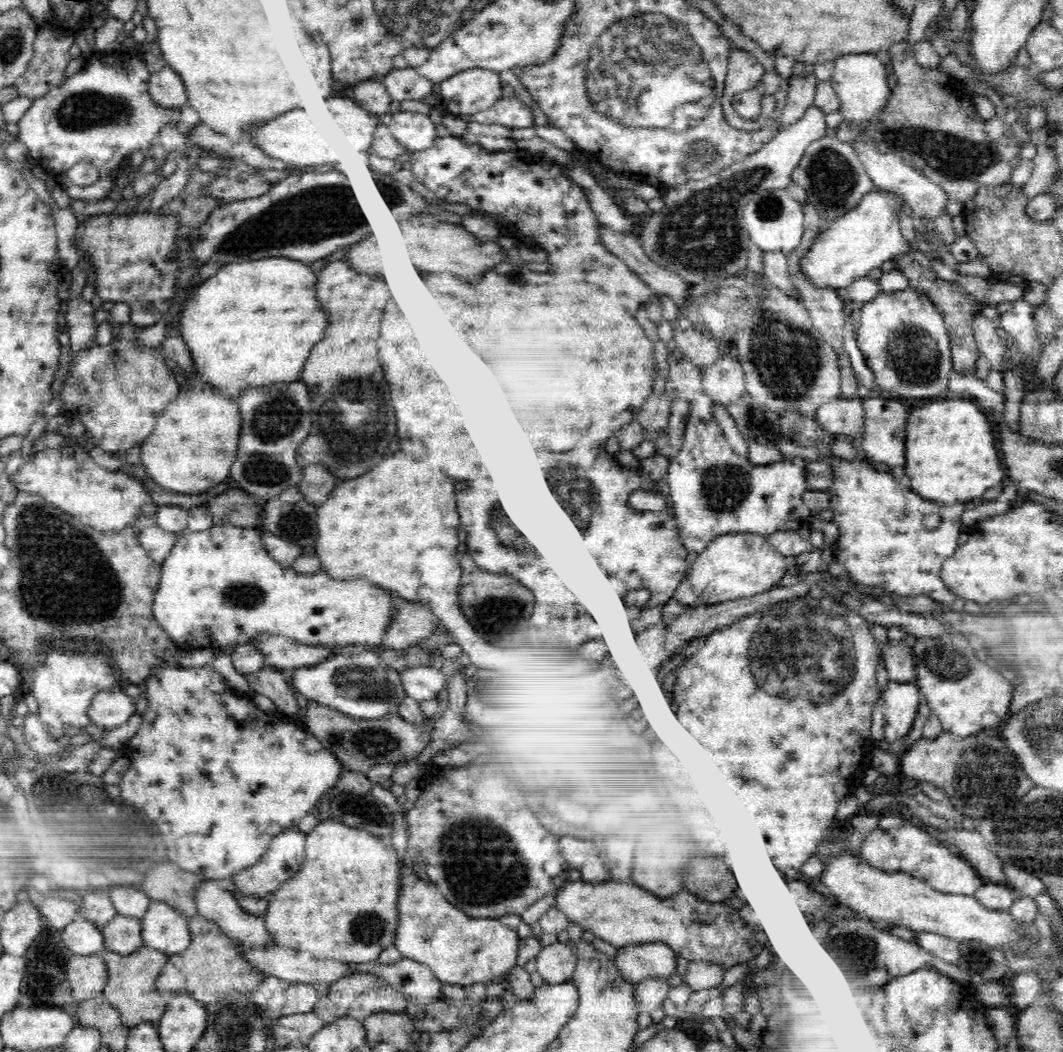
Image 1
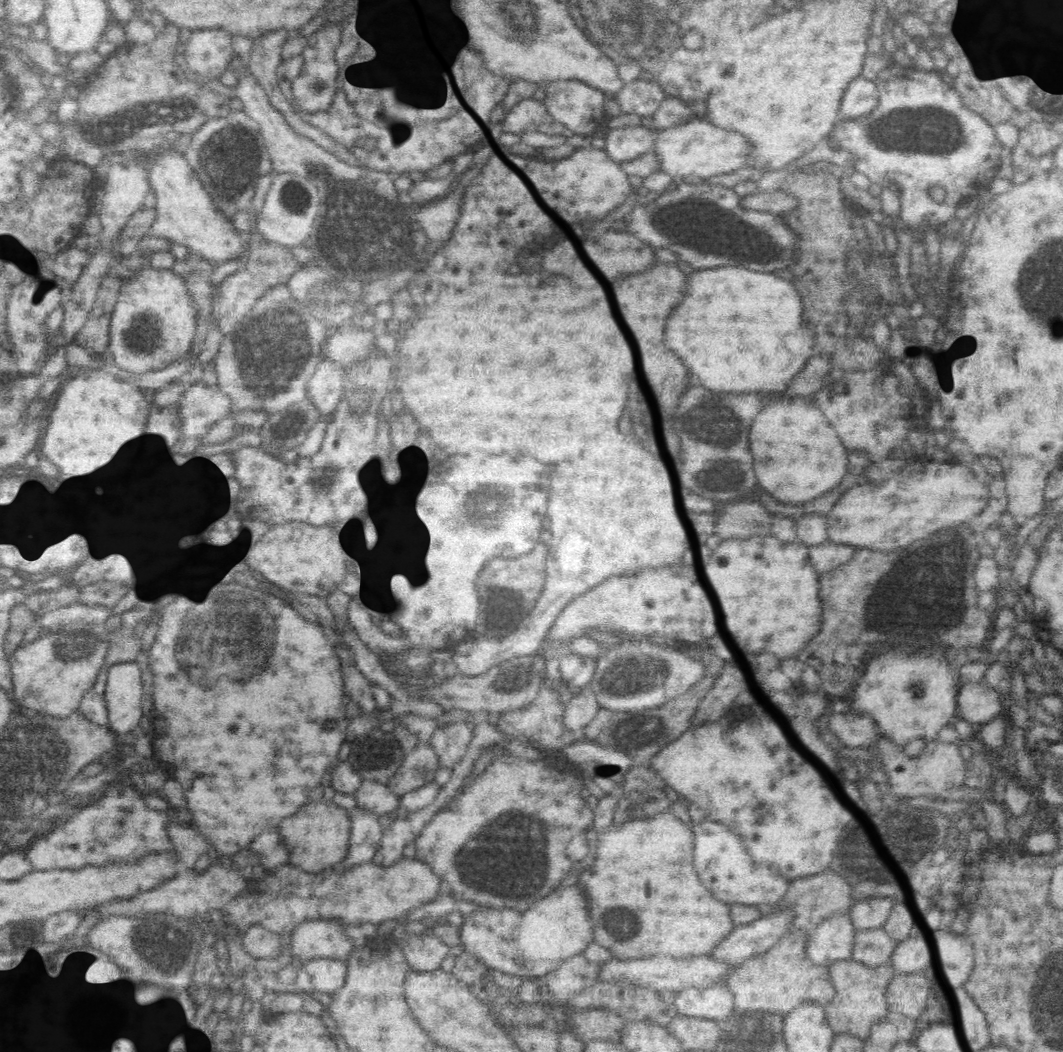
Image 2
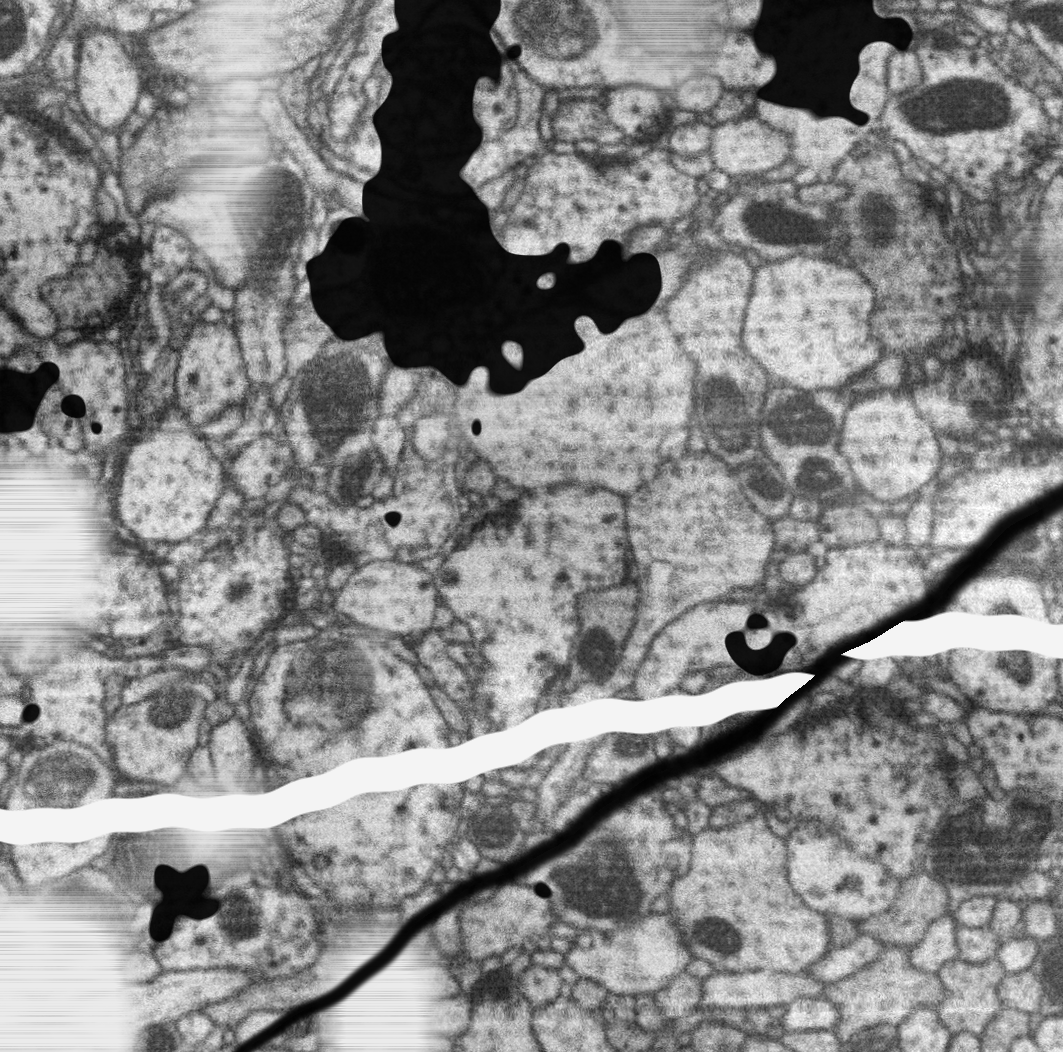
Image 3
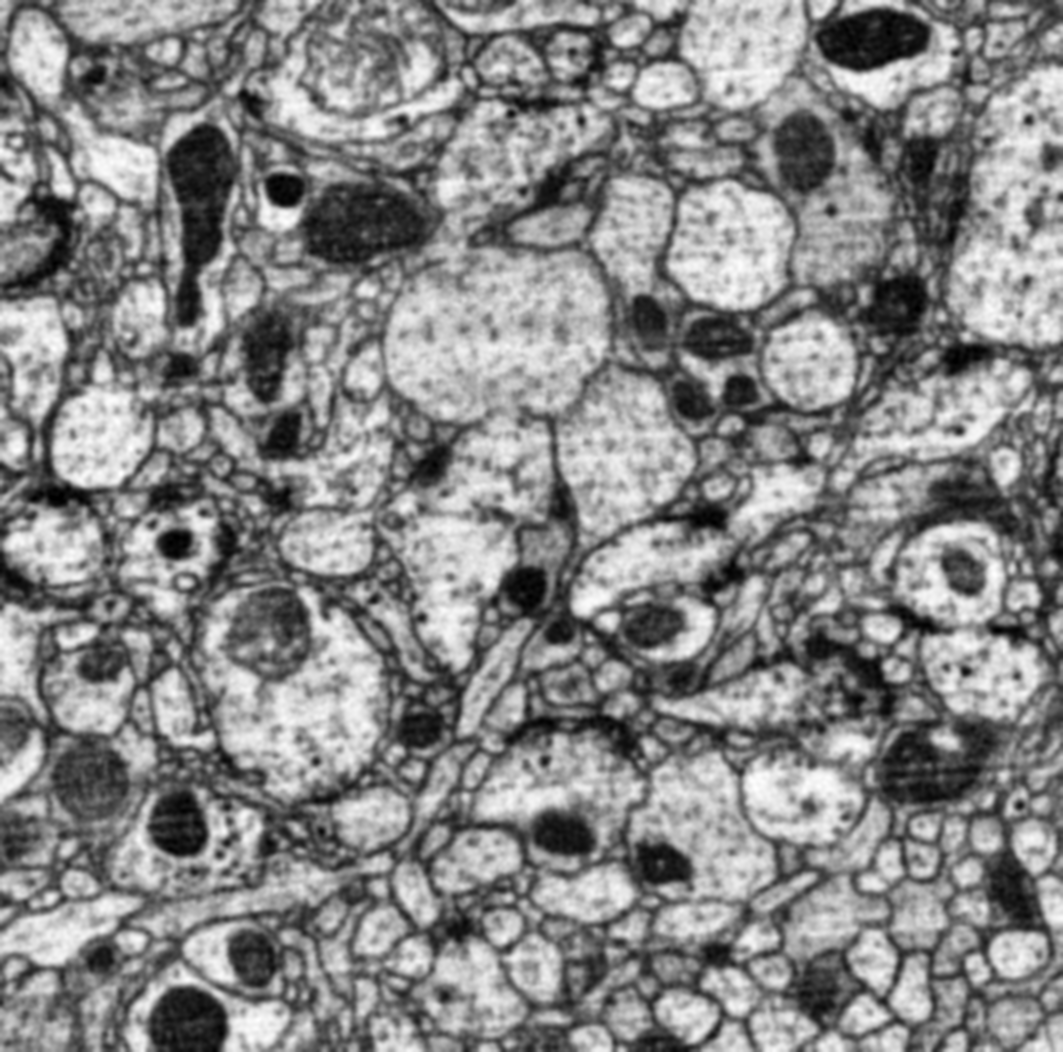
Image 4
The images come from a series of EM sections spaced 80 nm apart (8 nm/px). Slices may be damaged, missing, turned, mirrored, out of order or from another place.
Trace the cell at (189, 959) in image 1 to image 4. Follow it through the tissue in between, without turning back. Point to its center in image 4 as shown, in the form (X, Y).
(828, 919)

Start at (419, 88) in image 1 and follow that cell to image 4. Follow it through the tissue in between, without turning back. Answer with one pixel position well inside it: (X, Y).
(633, 30)

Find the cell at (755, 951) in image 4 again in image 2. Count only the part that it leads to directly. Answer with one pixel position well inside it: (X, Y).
(716, 1003)

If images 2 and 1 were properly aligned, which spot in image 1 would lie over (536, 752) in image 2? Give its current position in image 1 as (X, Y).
(463, 765)

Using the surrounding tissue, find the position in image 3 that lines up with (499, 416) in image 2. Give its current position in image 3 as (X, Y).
(572, 447)

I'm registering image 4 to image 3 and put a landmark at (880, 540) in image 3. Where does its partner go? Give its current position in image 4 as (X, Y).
(806, 453)

